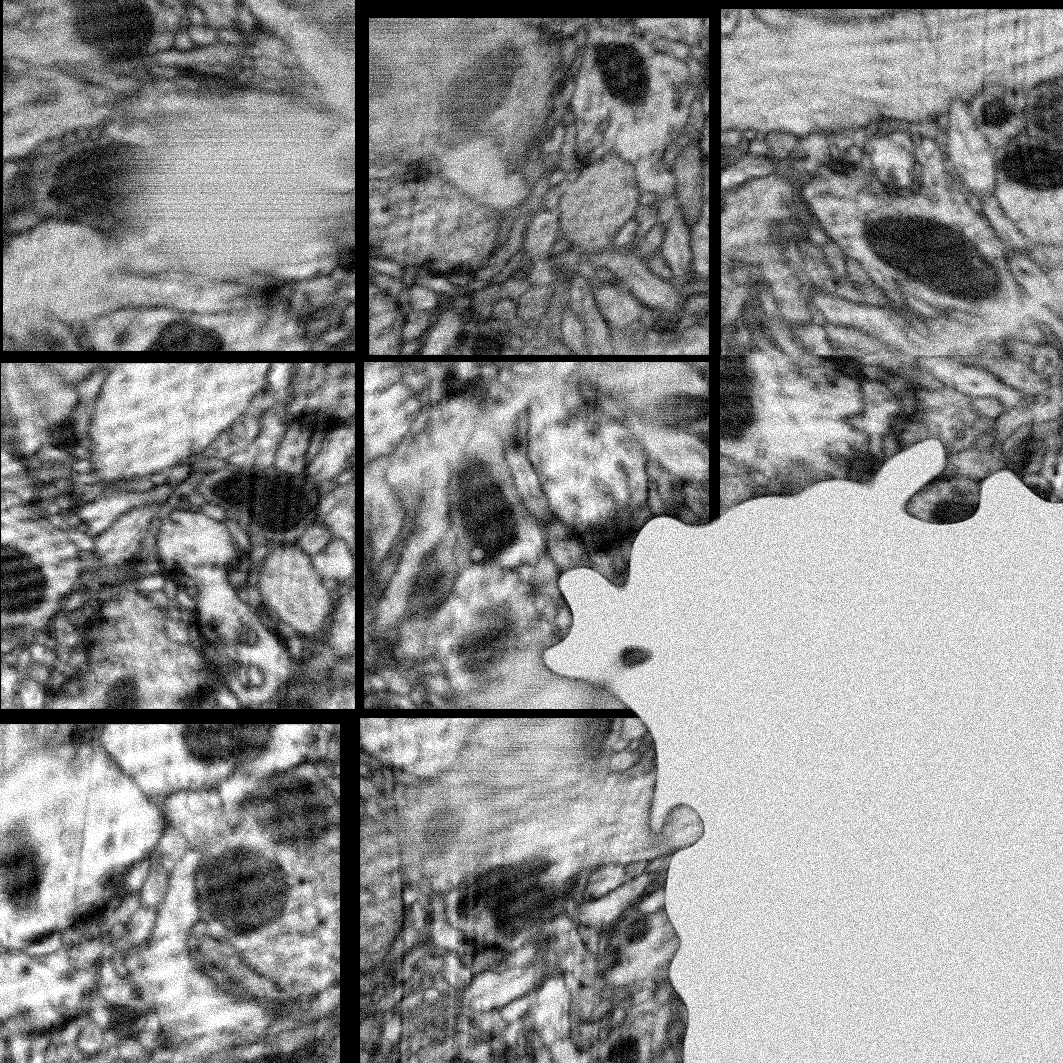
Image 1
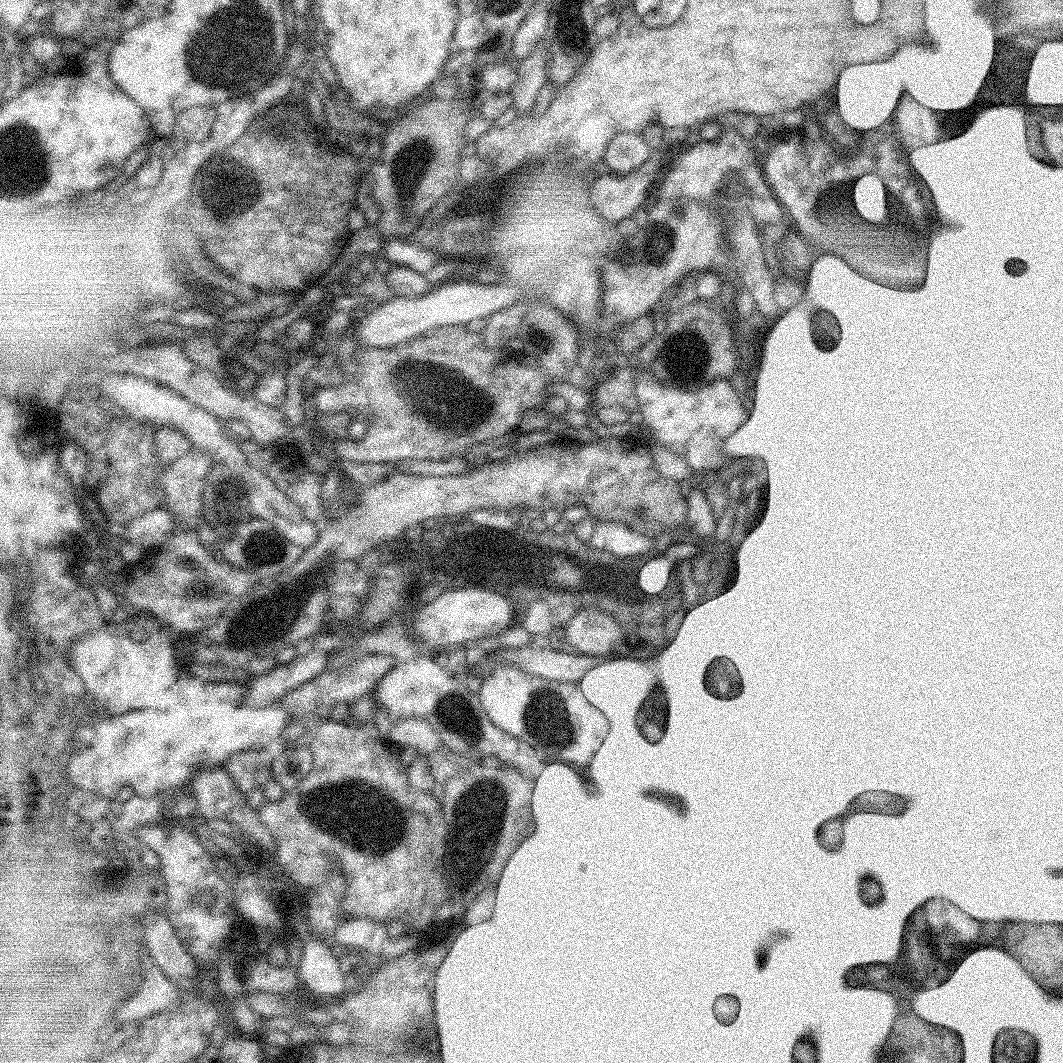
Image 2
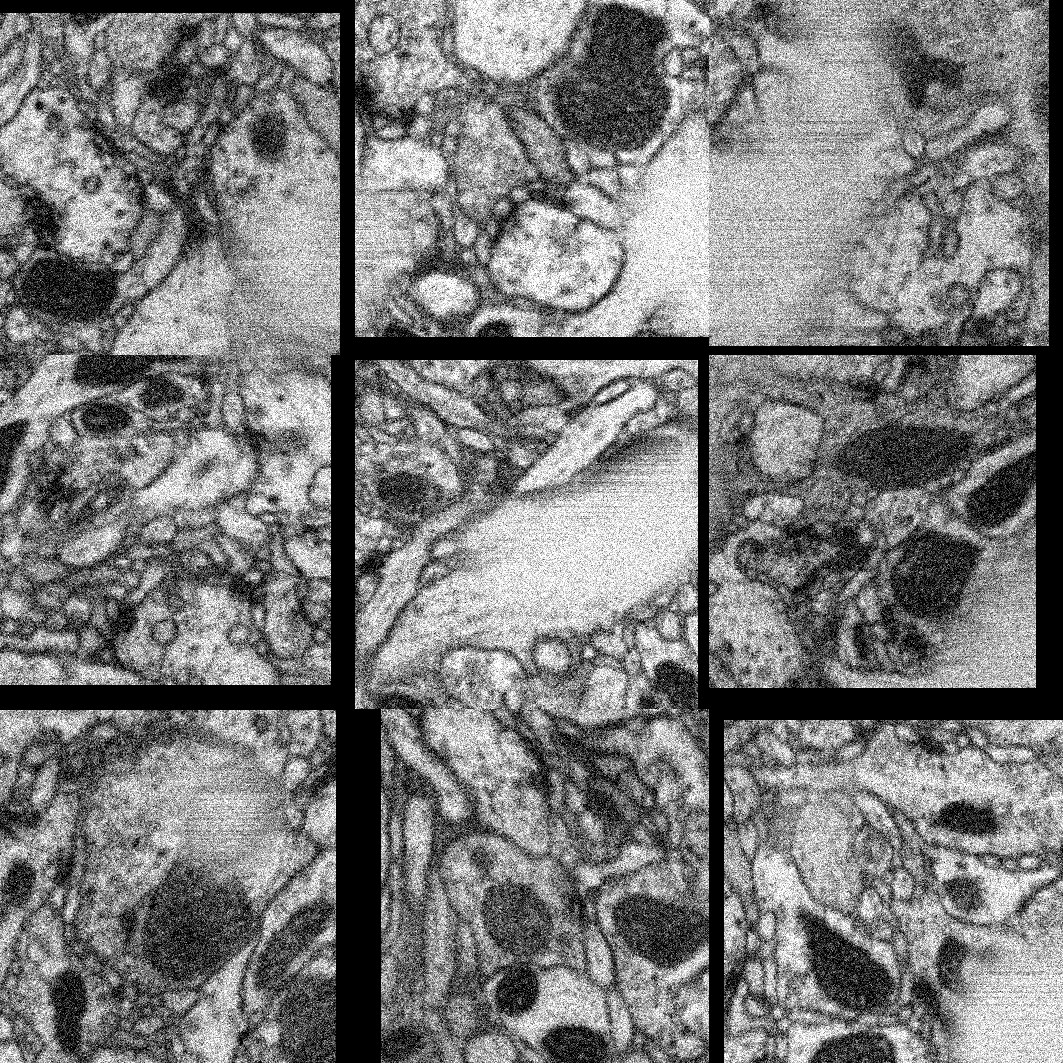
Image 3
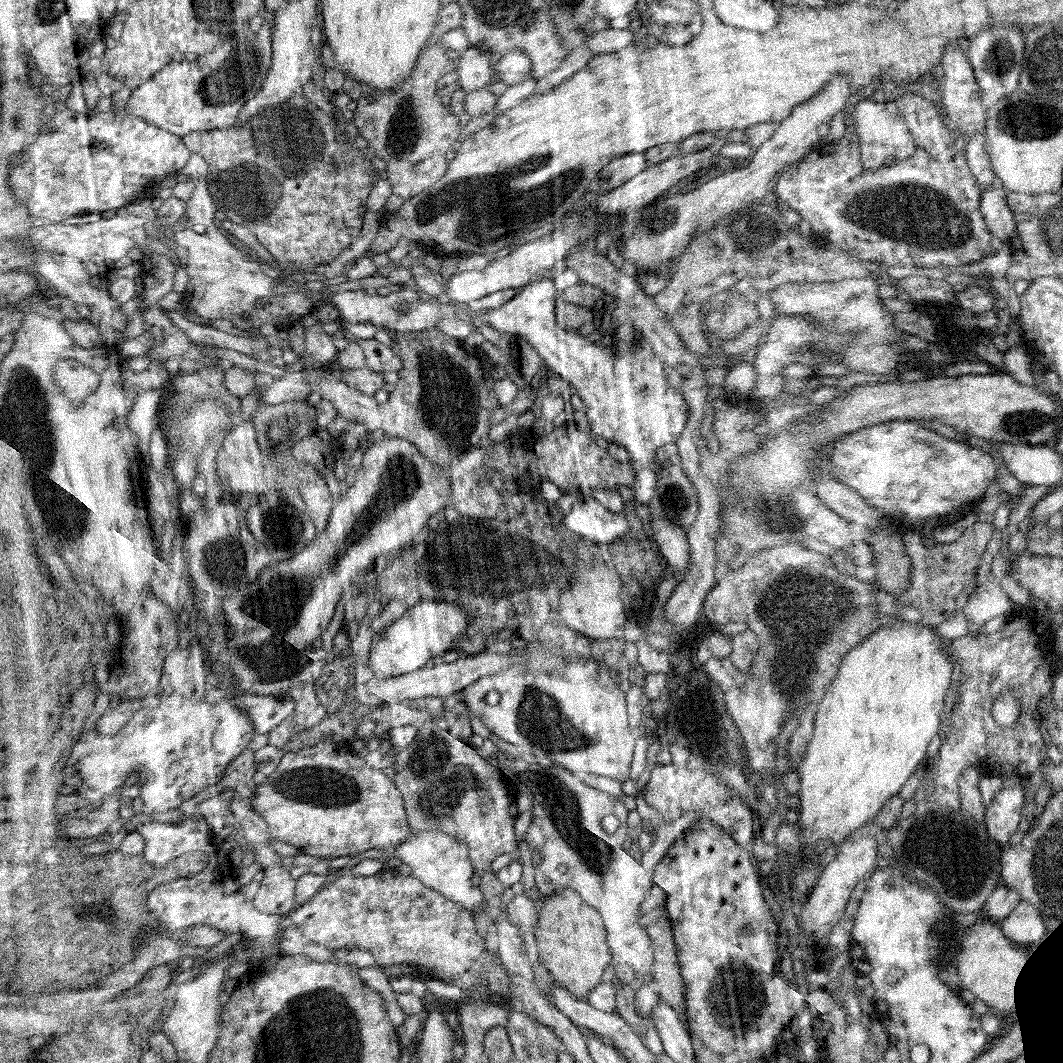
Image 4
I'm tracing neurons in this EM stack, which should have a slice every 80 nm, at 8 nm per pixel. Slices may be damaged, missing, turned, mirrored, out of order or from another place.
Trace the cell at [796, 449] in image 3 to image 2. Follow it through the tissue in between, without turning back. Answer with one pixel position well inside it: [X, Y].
[595, 634]

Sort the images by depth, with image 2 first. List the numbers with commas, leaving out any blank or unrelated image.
2, 1, 4, 3

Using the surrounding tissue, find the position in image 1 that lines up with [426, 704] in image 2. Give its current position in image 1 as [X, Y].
[16, 325]

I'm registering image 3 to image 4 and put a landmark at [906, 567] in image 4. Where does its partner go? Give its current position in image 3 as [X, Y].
[535, 153]

